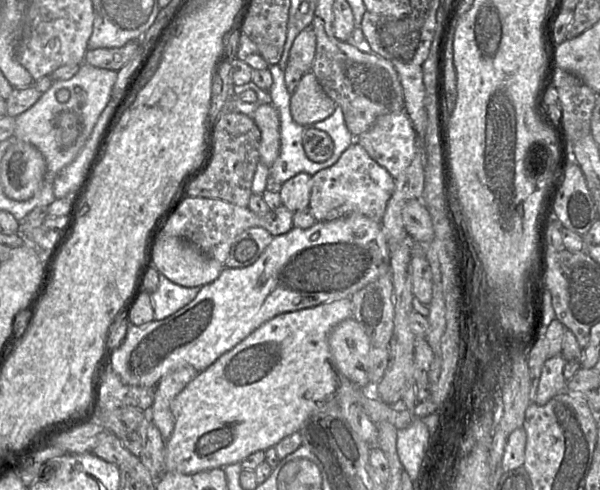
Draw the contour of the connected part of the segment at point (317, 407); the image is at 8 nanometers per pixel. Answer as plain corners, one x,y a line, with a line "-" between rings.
344,298
315,307
282,313
263,323
234,348
221,355
205,370
199,372
171,403
174,428
170,438
166,441
164,472
176,471
182,474
195,474
201,471
223,468
229,464
240,463
250,454
260,450
266,451
268,448
274,447
283,438
295,432
299,432
303,423
313,414
338,405
341,388
346,381
350,380
340,372
334,361
329,346
329,335
337,324
348,318
353,318
351,298

